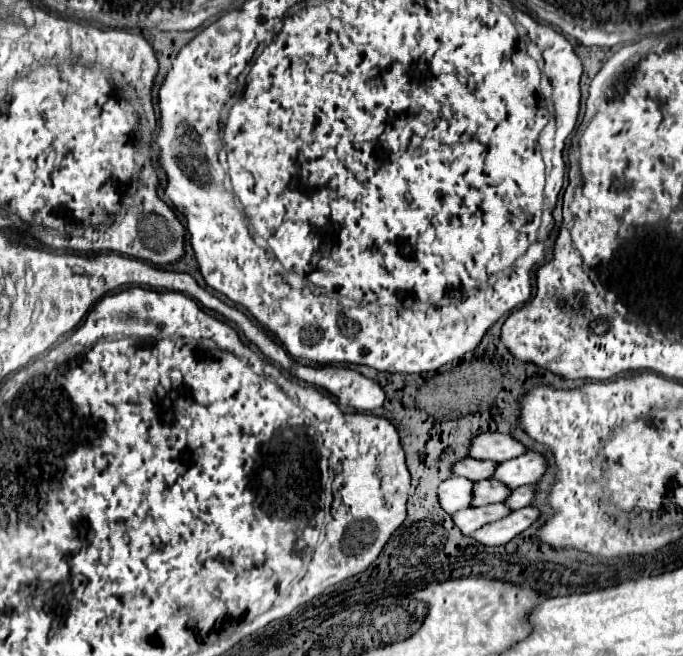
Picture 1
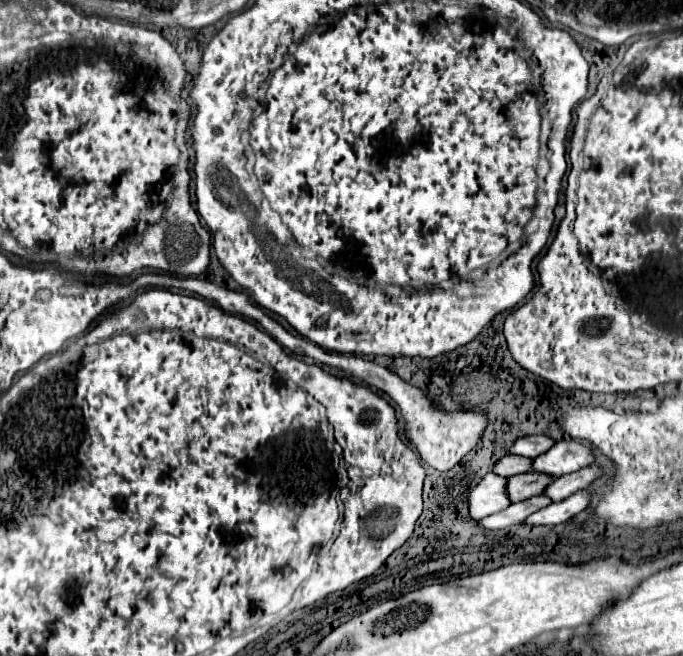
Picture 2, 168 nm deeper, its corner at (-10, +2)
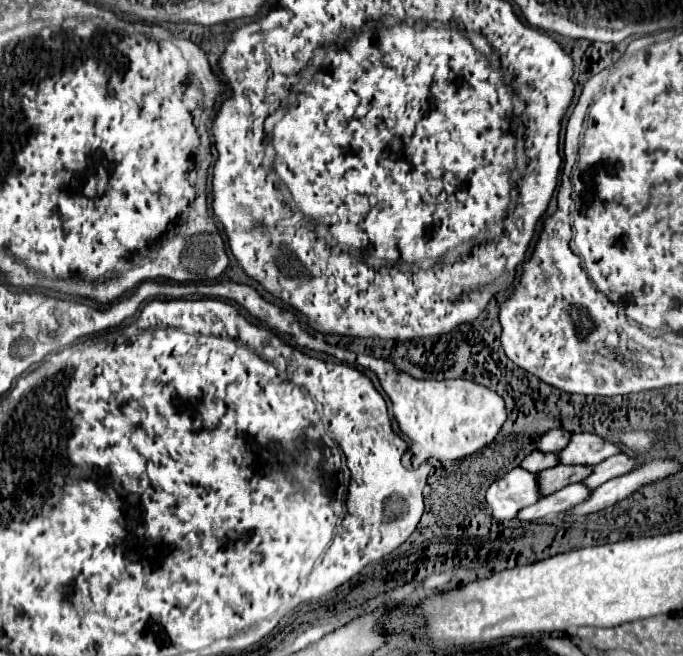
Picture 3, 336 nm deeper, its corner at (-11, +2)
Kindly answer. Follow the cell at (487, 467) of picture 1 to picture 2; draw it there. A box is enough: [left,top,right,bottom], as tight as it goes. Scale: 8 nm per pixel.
[493,454,531,478]

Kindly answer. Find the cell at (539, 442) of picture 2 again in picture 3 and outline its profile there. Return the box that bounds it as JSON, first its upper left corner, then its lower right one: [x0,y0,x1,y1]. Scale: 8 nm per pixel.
[538,428,572,452]

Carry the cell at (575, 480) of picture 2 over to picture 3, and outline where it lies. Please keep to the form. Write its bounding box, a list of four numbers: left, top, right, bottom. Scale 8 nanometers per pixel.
[584,452,642,488]

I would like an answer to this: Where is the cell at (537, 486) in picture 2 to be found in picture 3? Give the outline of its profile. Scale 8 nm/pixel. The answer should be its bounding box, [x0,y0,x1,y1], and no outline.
[540,464,592,496]

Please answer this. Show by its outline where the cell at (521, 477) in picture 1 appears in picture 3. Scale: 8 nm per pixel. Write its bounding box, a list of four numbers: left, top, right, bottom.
[558,432,620,466]

